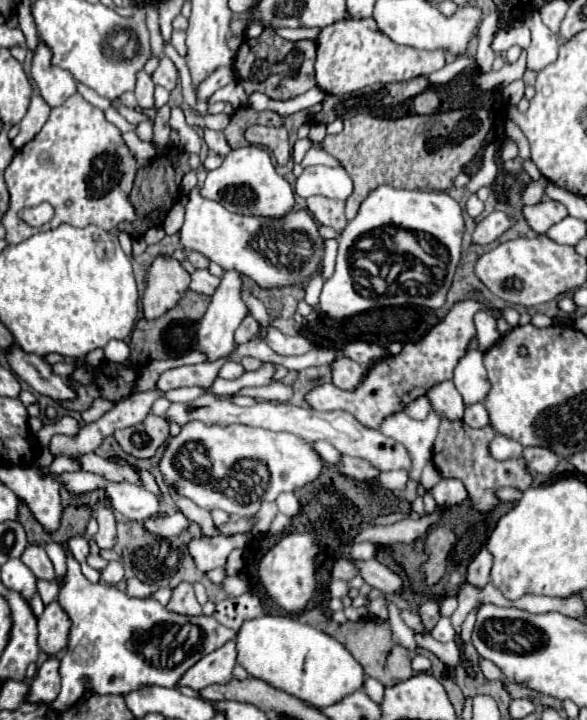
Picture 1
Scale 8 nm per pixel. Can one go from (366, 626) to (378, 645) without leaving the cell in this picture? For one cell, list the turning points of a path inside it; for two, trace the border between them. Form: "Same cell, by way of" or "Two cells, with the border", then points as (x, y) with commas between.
Same cell, by way of (374, 636)

